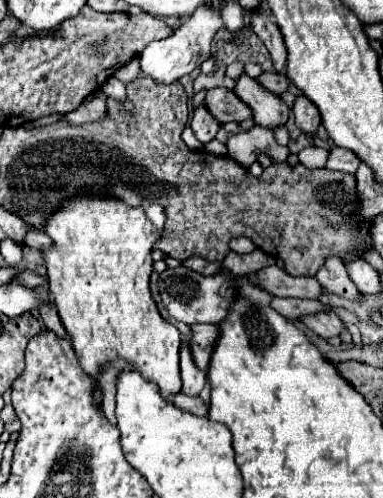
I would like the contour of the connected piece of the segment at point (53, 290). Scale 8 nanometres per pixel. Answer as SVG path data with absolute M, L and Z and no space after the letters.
M79 197L79 201L71 201L67 209L55 213L55 217L45 225L45 233L55 243L53 249L43 251L49 271L47 275L49 293L53 295L61 323L71 339L79 367L95 385L93 403L97 405L97 409L101 409L103 403L103 391L99 383L103 365L109 365L117 359L127 361L131 369L143 375L145 381L157 383L159 393L167 401L181 391L181 375L179 375L181 333L177 331L175 325L169 325L167 321L161 319L149 291L149 275L153 271L151 247L153 241L161 237L163 225L165 225L165 213L161 205L143 203L141 207L129 207L123 201L103 199L103 197Z

